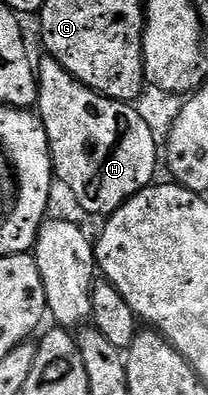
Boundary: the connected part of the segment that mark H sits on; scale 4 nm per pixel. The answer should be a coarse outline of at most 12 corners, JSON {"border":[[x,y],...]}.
{"border":[[48,56],[35,110],[55,178],[86,215],[154,185],[159,146],[136,105]]}

